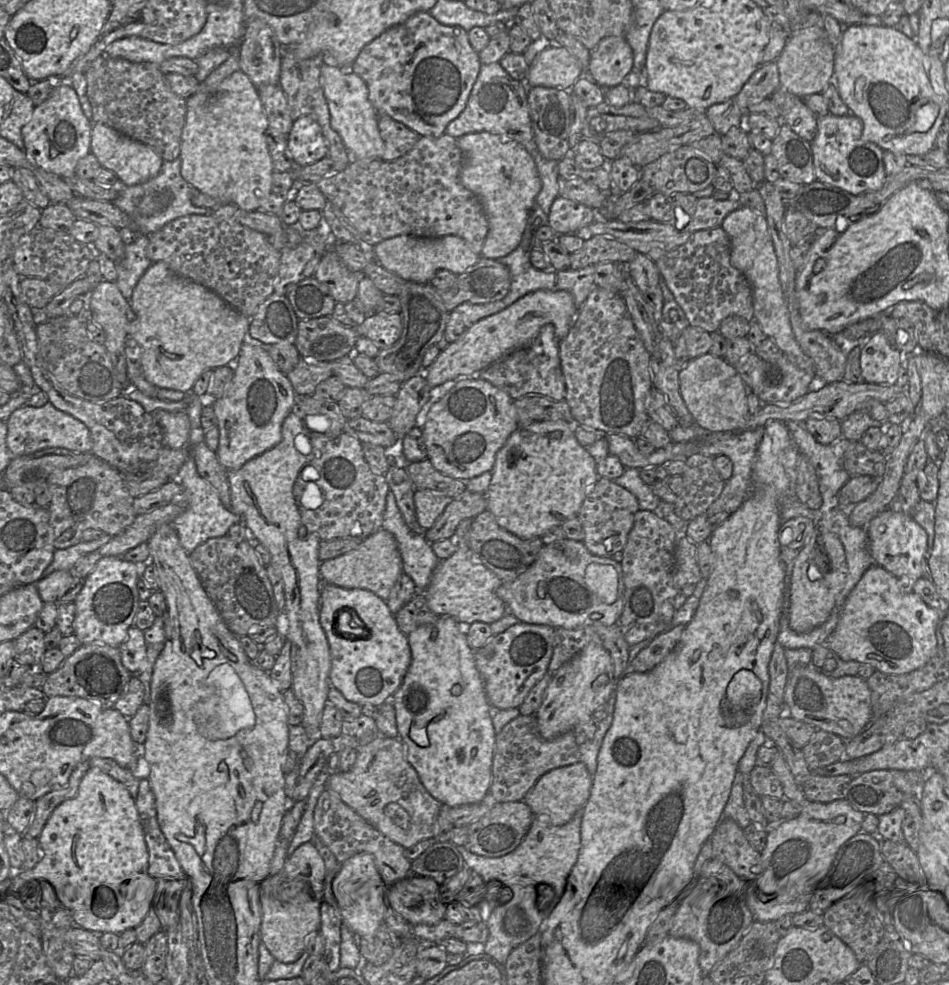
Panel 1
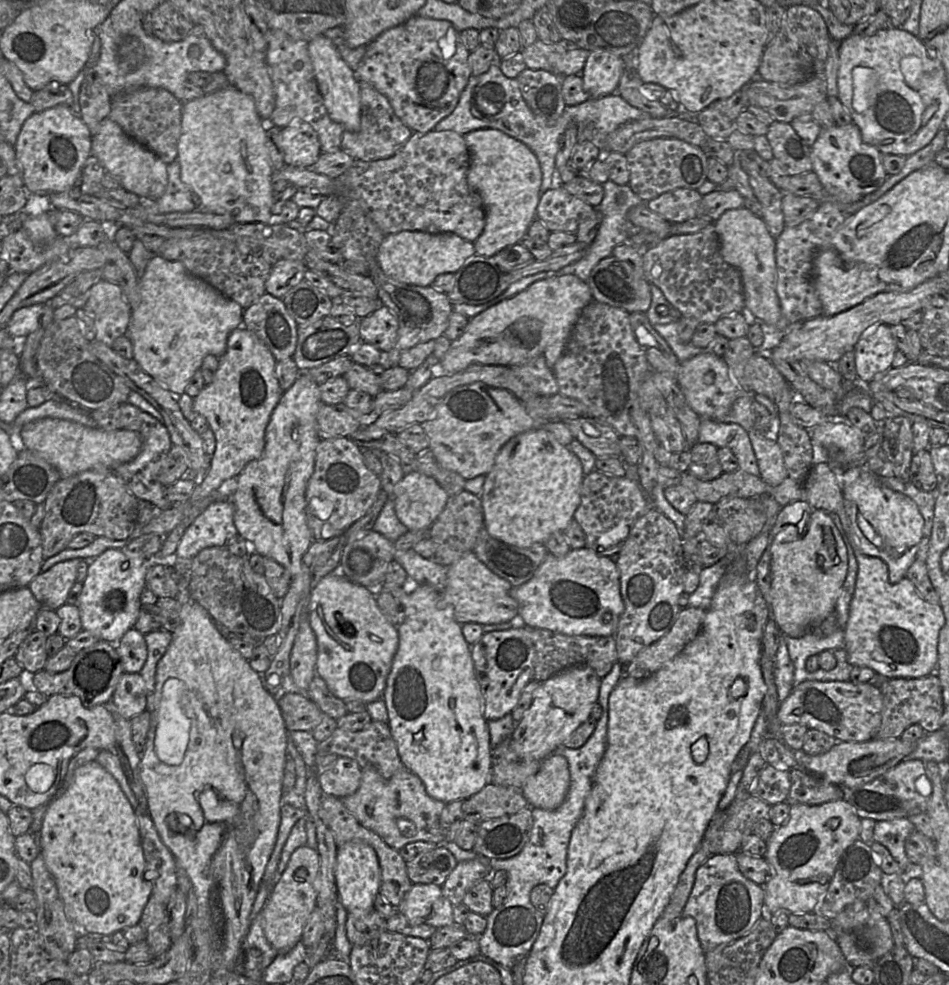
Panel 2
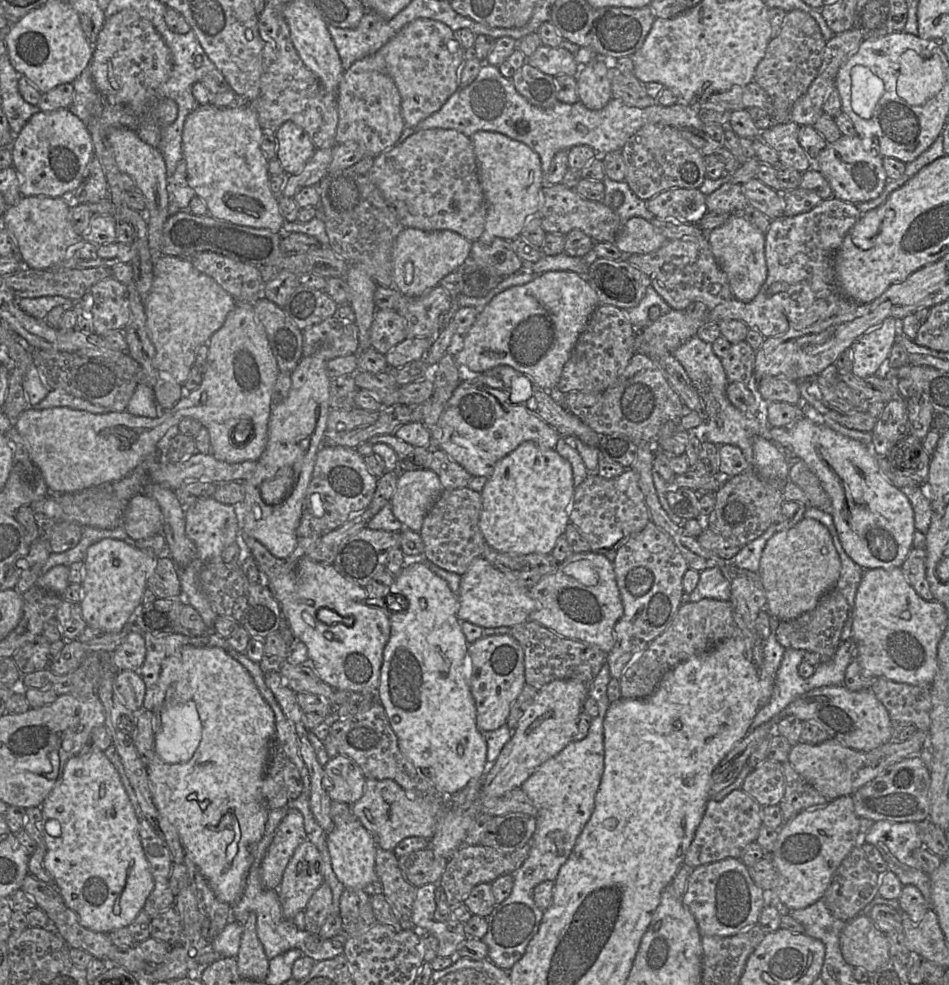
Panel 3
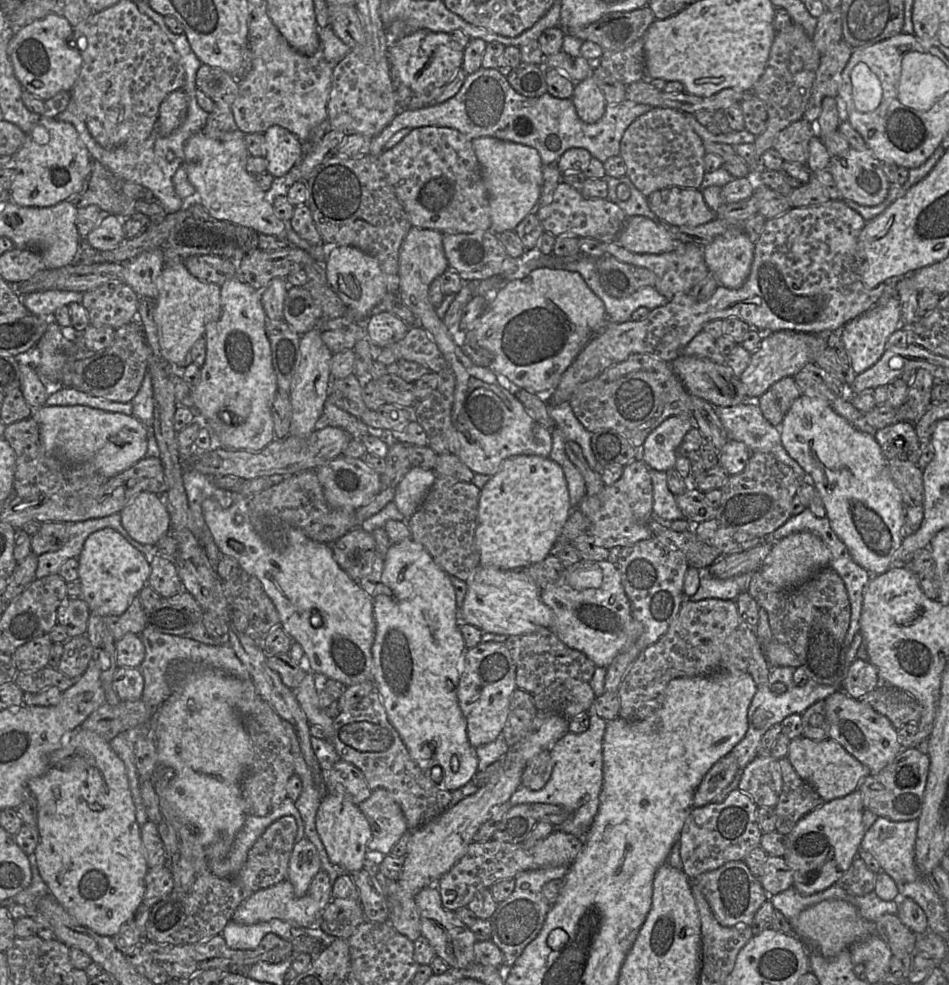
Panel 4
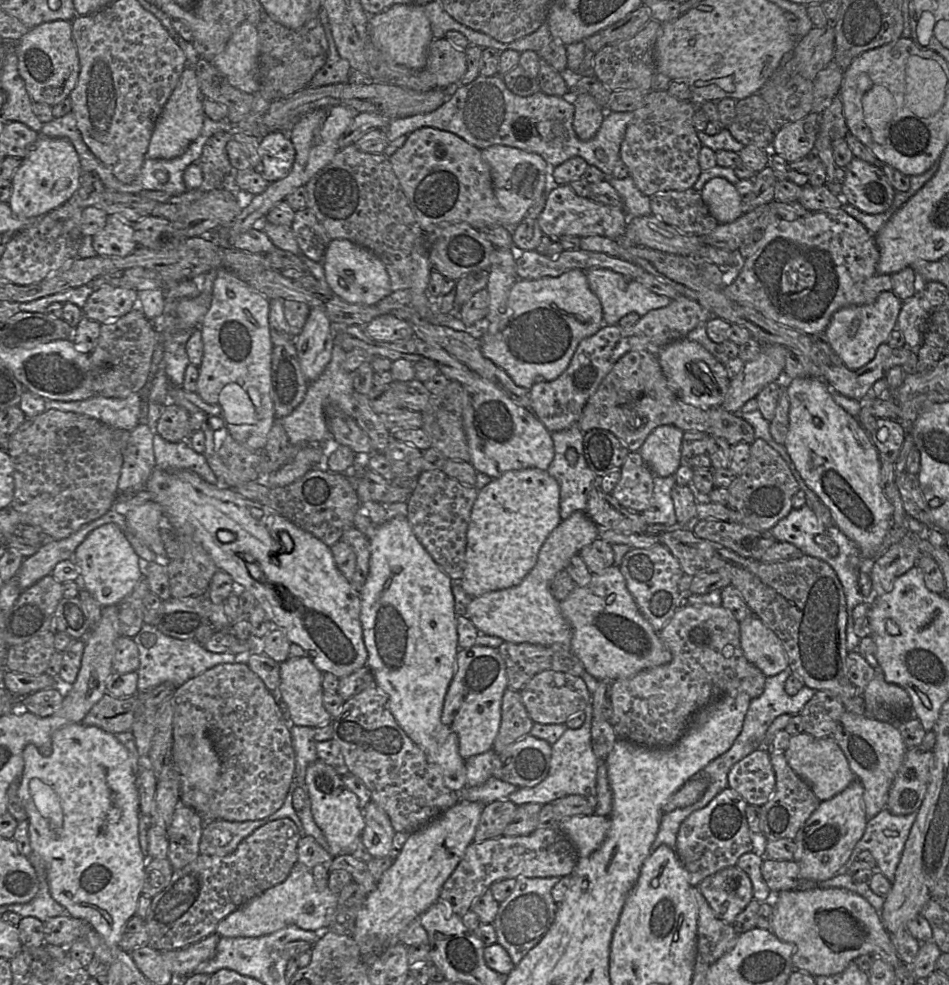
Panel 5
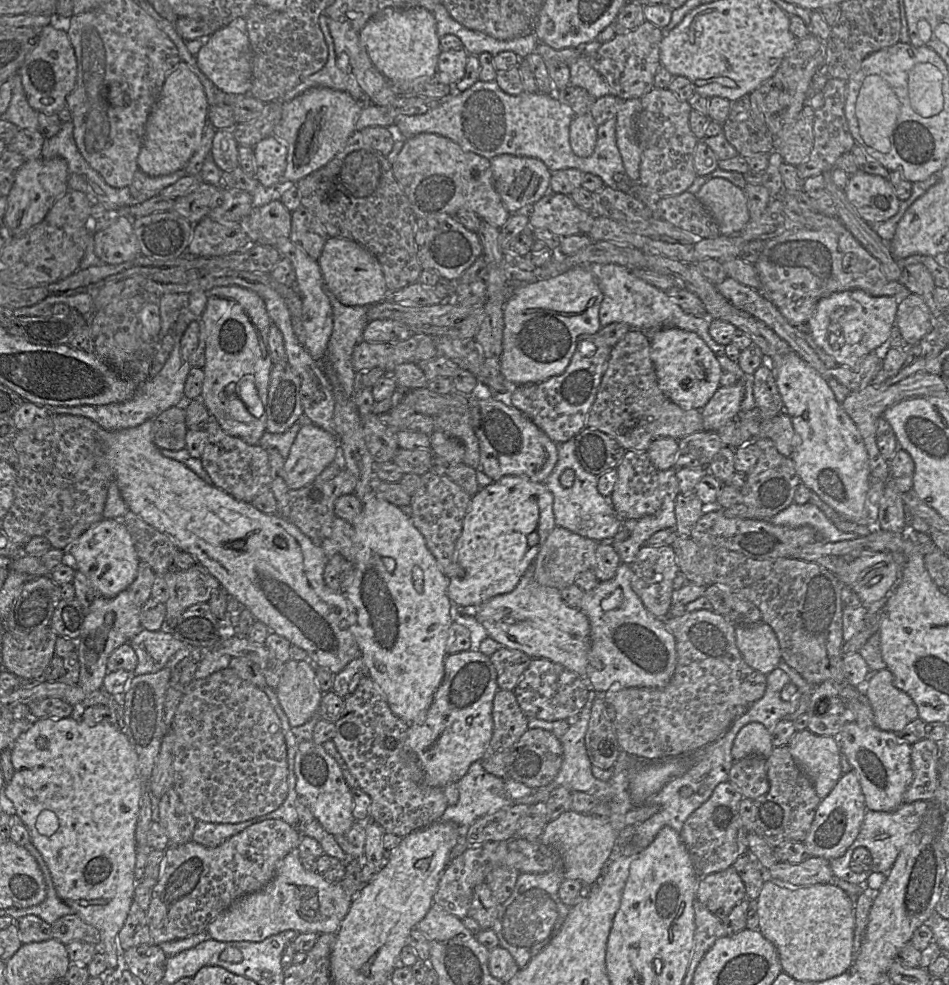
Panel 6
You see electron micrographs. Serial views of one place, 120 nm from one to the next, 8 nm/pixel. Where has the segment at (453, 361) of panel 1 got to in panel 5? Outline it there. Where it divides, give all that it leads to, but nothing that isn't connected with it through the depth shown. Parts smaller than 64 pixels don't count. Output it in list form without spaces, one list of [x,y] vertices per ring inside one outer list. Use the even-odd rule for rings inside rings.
[[[572,269],[558,277],[547,276],[536,280],[518,279],[511,287],[505,303],[505,311],[495,321],[485,322],[484,319],[483,328],[476,327],[474,334],[471,335],[479,339],[481,352],[485,358],[505,371],[517,386],[530,390],[535,383],[550,382],[558,378],[568,367],[579,343],[583,339],[596,334],[602,328],[602,319],[601,303],[598,297],[589,288],[586,272],[579,269]]]

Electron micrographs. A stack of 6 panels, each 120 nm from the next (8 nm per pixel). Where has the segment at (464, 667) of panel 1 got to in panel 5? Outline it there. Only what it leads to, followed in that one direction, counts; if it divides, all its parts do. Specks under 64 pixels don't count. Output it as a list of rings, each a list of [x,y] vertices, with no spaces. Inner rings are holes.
[[[398,515],[378,525],[369,545],[369,573],[360,591],[360,621],[368,654],[367,666],[376,686],[387,697],[389,710],[398,725],[439,767],[444,785],[459,792],[466,786],[465,760],[459,754],[457,734],[441,722],[445,695],[456,672],[459,651],[452,580],[418,541],[405,516]]]

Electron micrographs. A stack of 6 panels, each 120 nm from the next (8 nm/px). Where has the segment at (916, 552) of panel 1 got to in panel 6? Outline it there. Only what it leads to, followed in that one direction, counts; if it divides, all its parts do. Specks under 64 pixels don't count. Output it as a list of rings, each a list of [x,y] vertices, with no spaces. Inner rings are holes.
[[[791,351],[786,355],[773,356],[769,363],[784,404],[784,411],[791,417],[795,431],[791,459],[800,480],[842,517],[859,525],[875,526],[879,506],[870,504],[866,499],[871,474],[868,453],[857,426],[836,400],[827,380],[797,353]]]

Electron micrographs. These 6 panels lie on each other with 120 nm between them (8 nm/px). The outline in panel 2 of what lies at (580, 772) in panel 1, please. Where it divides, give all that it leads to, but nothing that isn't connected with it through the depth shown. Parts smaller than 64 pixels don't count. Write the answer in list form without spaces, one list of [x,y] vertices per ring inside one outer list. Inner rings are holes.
[[[553,753],[542,760],[538,772],[527,779],[522,793],[530,808],[555,810],[564,802],[569,787],[568,761]]]

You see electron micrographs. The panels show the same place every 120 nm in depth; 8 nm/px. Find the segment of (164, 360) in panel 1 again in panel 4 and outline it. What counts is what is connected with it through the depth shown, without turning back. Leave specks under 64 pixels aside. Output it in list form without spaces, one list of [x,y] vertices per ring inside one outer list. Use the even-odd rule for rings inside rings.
[[[184,262],[167,265],[159,278],[159,295],[154,319],[159,329],[162,358],[176,369],[184,369],[191,362],[190,350],[205,335],[206,325],[221,315],[221,287],[194,277]]]

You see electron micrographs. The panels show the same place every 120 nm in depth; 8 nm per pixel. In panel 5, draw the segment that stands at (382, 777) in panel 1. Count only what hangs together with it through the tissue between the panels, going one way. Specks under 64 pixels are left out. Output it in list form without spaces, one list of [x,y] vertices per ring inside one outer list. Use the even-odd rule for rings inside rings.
[[[373,801],[363,808],[365,828],[361,841],[373,858],[388,857],[395,835],[391,822],[385,812]]]

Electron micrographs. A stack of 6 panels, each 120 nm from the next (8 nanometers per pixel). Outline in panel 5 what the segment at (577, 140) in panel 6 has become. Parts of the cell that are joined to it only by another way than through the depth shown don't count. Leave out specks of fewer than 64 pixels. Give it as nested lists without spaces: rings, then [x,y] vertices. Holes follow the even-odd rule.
[[[575,94],[571,98],[574,105],[573,129],[581,141],[588,141],[599,130],[606,112],[590,94]]]

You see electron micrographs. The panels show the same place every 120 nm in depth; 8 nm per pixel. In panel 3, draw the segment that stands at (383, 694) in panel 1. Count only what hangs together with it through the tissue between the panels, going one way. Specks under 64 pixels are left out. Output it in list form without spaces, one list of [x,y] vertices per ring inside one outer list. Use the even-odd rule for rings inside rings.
[[[303,556],[298,561],[286,561],[286,563],[283,565],[275,565],[271,570],[272,572],[268,573],[262,572],[264,575],[264,582],[271,590],[274,598],[279,602],[284,621],[291,630],[294,638],[302,641],[307,646],[309,663],[321,680],[330,685],[334,690],[350,690],[359,694],[375,693],[380,681],[380,670],[383,663],[383,651],[390,637],[389,613],[383,608],[370,602],[365,588],[346,579],[338,572],[334,564],[319,563],[307,556]],[[321,608],[327,608],[335,611],[343,618],[342,622],[327,625],[319,621],[317,619],[317,612]]]

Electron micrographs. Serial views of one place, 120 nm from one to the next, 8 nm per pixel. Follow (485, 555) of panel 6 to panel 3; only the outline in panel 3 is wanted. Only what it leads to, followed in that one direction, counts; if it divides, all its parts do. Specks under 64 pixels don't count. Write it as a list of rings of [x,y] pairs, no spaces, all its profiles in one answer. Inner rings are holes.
[[[526,441],[496,463],[493,473],[480,493],[479,529],[485,543],[502,553],[550,554],[570,523],[569,510],[575,493],[572,466],[554,449],[543,448],[532,441]]]

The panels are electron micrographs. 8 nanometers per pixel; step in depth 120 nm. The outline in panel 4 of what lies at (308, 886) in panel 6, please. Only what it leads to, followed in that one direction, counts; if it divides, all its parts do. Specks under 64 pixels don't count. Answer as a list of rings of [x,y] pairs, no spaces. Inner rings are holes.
[[[286,879],[251,895],[237,908],[232,920],[239,924],[253,925],[272,919],[280,919],[290,923],[296,923],[304,928],[311,928],[319,927],[321,916],[322,913],[317,902],[308,894],[303,897],[297,897],[293,884],[289,879]]]

